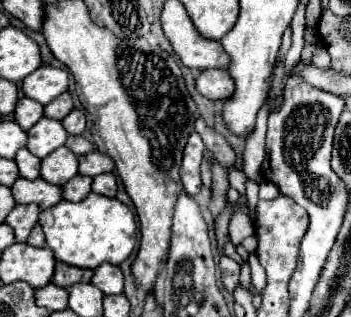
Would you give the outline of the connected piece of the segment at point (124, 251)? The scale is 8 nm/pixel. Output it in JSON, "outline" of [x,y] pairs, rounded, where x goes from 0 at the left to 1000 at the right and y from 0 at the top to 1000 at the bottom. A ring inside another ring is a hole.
{"outline":[[[271,606],[231,637],[174,631],[168,644],[123,662],[111,707],[123,713],[134,776],[157,795],[157,814],[202,839],[271,852],[293,826],[345,833],[385,782],[390,713],[379,669],[333,625],[305,625]]]}

